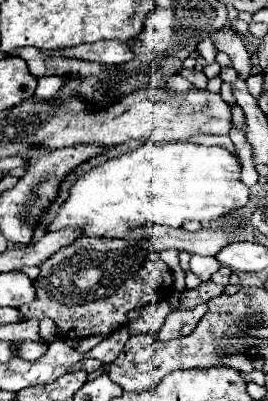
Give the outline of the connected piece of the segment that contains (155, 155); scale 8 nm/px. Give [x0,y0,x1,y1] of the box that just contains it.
[48,142,248,238]

